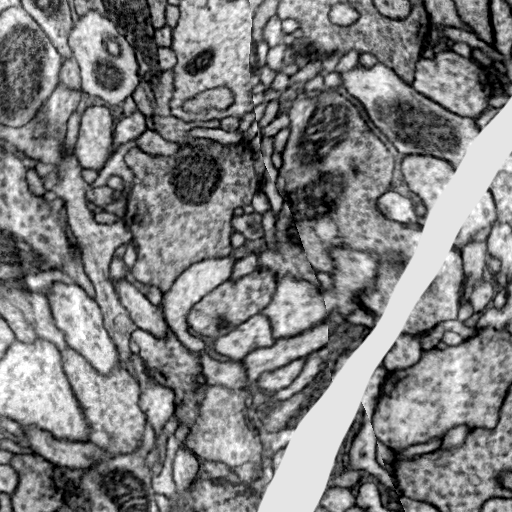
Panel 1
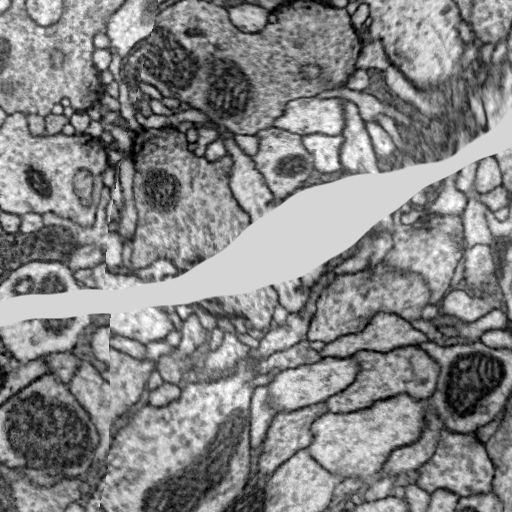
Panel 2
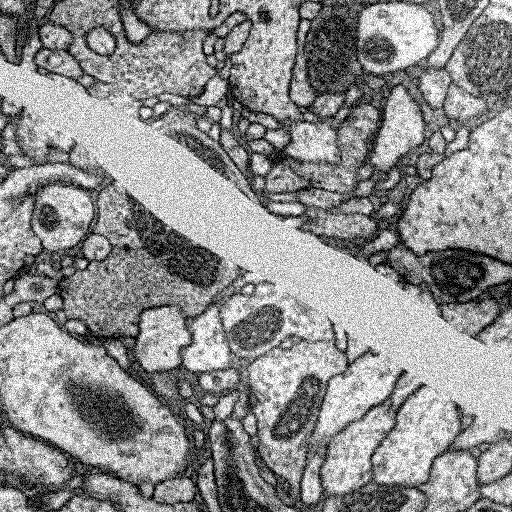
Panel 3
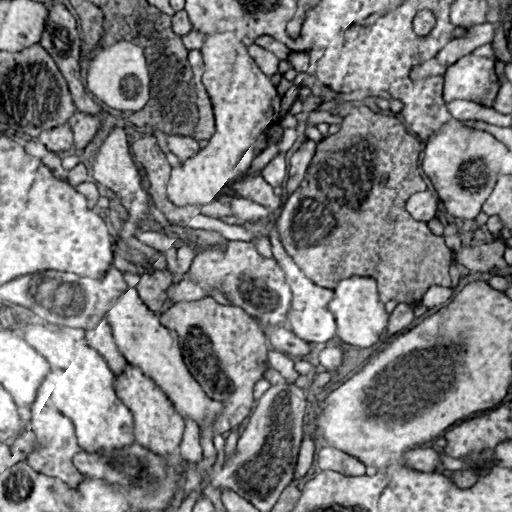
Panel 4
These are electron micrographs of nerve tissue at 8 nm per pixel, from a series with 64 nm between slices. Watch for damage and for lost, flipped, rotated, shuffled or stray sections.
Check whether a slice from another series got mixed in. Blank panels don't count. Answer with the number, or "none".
none

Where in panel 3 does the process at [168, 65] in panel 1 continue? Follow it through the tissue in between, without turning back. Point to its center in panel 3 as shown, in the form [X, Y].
[309, 12]

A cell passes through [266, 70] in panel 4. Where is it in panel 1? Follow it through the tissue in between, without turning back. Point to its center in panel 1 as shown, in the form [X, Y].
[273, 28]

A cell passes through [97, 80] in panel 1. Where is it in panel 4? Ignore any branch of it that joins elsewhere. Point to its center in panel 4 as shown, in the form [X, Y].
[110, 70]

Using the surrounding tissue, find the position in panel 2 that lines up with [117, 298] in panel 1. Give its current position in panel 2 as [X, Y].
[281, 352]

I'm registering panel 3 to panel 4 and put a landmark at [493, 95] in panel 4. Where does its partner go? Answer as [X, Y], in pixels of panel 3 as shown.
[27, 139]

